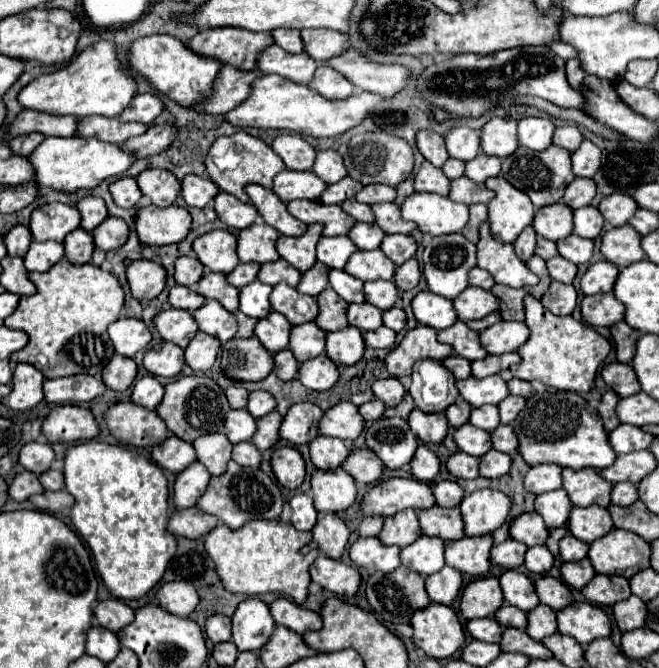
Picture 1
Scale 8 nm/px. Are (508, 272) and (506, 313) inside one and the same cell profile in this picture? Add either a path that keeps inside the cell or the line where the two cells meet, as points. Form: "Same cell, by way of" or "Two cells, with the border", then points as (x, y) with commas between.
Two cells, with the border (496, 283), (516, 289), (521, 289), (524, 287), (529, 288)

